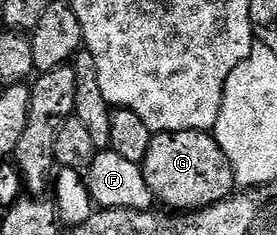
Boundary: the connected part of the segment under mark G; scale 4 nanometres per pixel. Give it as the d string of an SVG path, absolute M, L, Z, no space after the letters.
M203 130L154 135L141 167L154 199L175 212L196 212L226 202L238 189L231 160L223 156L212 133Z

